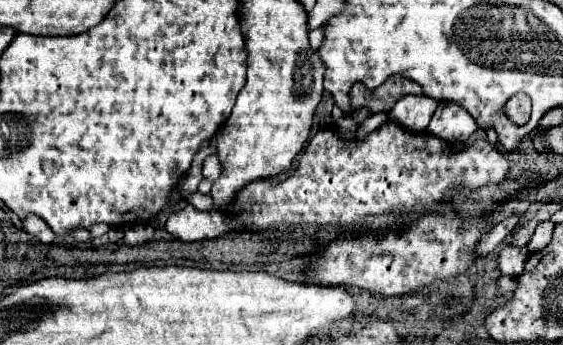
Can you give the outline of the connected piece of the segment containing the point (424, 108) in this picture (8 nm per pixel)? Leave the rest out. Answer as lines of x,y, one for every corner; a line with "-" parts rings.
406,95
402,101
394,105
390,111
390,117
394,117
400,125
406,125
406,129
426,129
430,123
430,117
436,111
438,101
426,95

